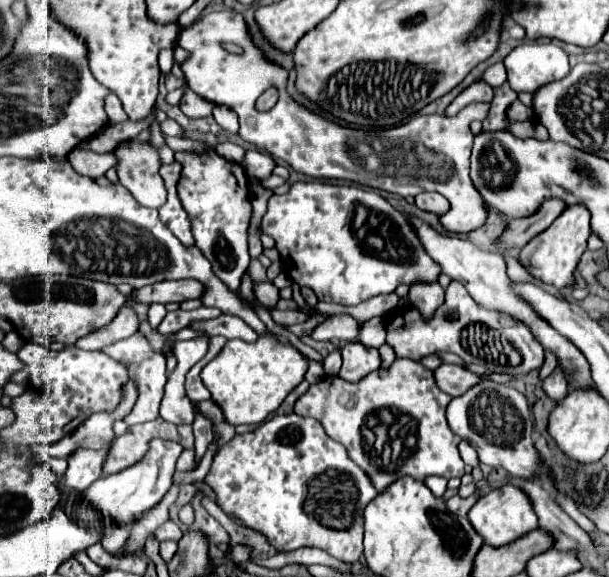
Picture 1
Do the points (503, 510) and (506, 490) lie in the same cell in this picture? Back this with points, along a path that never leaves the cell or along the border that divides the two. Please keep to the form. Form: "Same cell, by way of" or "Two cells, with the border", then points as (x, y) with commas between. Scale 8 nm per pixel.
Same cell, by way of (512, 500)

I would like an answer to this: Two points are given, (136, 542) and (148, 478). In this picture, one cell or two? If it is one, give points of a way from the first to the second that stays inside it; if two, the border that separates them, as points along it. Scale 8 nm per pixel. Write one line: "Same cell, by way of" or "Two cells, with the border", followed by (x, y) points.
Two cells, with the border (130, 524), (139, 520), (142, 514), (145, 514), (149, 509), (157, 506), (157, 503), (164, 499), (173, 483)

